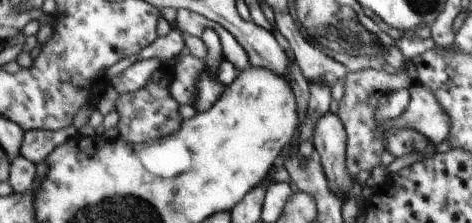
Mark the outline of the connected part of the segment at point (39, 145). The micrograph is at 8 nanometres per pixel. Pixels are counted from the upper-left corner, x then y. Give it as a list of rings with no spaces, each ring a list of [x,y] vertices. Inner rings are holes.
[[[77,126],[60,131],[50,131],[43,128],[27,130],[25,142],[21,146],[21,155],[40,165],[43,161],[47,161],[57,148],[73,137],[79,137]]]

